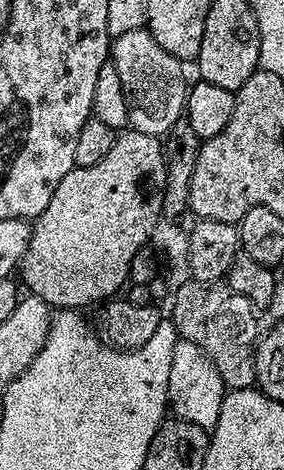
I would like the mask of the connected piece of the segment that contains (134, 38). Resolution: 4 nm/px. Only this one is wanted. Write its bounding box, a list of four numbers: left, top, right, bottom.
[109,28,188,136]

